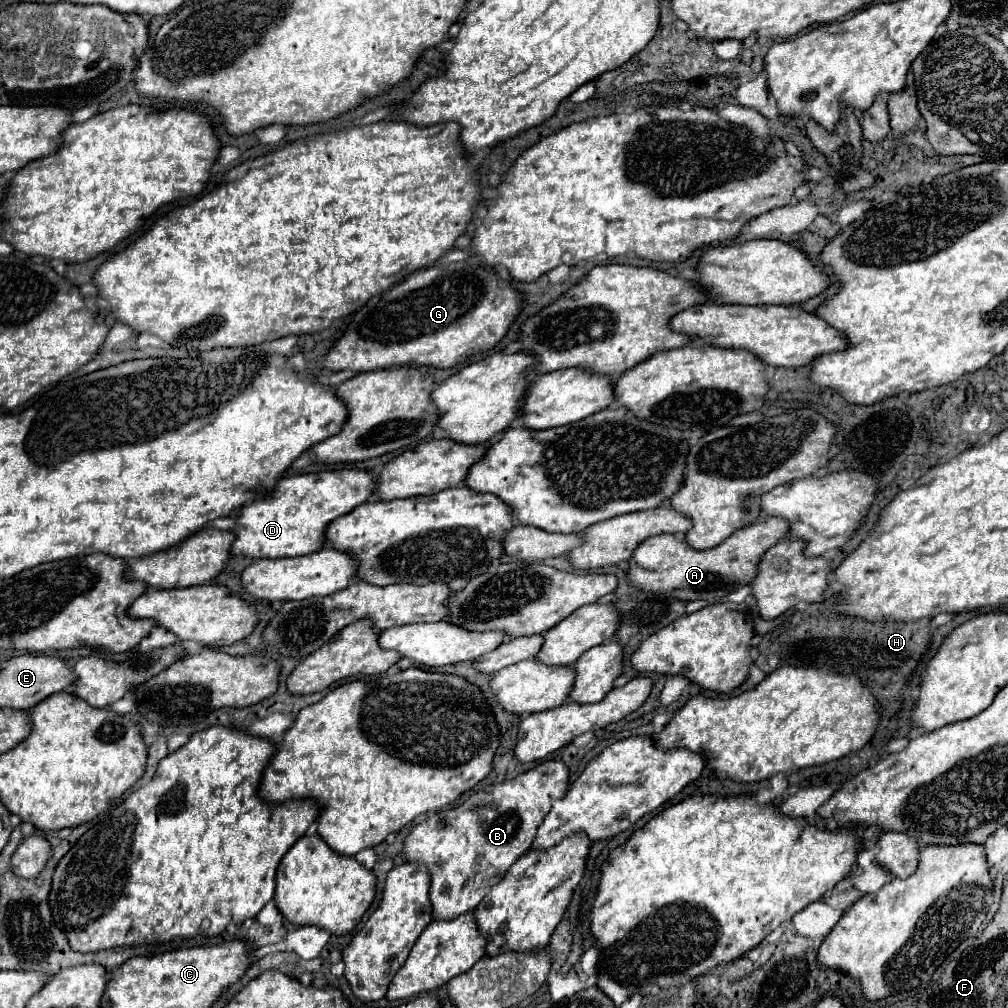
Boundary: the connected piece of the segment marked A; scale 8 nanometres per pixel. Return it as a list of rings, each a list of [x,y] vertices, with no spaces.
[[[768,517],[744,529],[738,529],[718,547],[704,549],[704,551],[692,549],[678,535],[670,535],[670,533],[654,535],[634,551],[636,563],[628,569],[628,577],[632,579],[632,585],[644,591],[674,593],[676,597],[686,601],[694,601],[694,599],[722,601],[730,591],[748,585],[756,577],[758,563],[762,561],[764,553],[780,539],[784,539],[788,531],[790,531],[790,523],[786,519]]]

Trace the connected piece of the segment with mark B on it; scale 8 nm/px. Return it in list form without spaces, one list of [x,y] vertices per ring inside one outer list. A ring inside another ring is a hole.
[[[546,759],[514,779],[484,787],[482,791],[472,793],[462,805],[434,813],[424,823],[414,825],[404,843],[404,857],[406,861],[424,863],[432,877],[430,901],[434,909],[434,919],[456,919],[458,915],[474,909],[484,899],[486,891],[506,875],[510,865],[530,849],[538,825],[552,809],[552,803],[568,793],[568,787],[570,771],[566,763],[562,763],[560,759]]]

